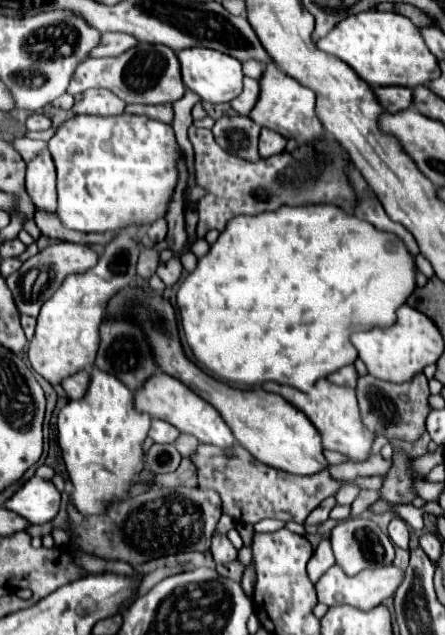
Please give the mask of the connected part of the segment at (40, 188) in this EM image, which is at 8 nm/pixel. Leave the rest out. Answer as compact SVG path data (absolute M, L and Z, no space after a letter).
M49 149L39 151L27 163L27 177L25 177L27 193L31 195L37 209L55 211L57 207L57 191L55 191L55 165Z

